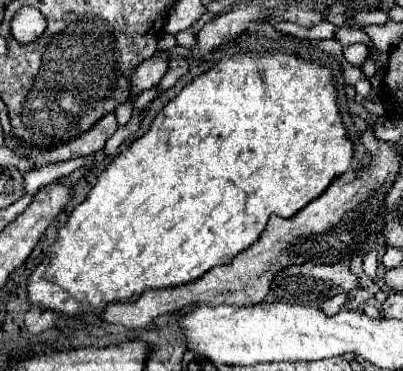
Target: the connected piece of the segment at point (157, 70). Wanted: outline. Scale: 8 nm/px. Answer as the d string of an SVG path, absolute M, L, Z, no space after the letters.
M169 50L145 60L145 64L141 64L141 68L137 68L137 72L133 74L133 94L157 86L167 72L167 60L169 60Z

